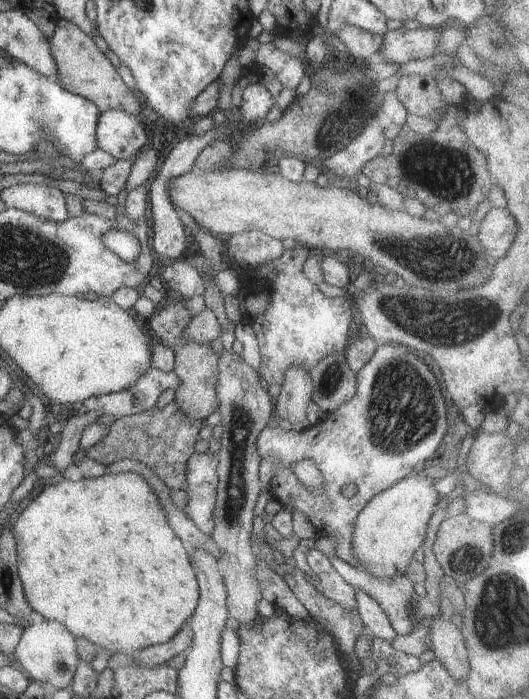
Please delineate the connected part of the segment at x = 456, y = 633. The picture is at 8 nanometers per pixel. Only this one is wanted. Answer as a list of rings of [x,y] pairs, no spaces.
[[[438,614],[434,616],[428,638],[436,660],[450,672],[452,678],[458,680],[470,672],[465,640],[456,624]]]

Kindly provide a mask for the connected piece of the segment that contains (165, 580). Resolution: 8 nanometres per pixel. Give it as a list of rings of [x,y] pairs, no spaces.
[[[134,472],[104,475],[99,478],[82,478],[78,482],[72,480],[47,481],[40,496],[32,499],[22,514],[17,515],[13,522],[17,547],[17,572],[23,586],[24,595],[32,610],[42,615],[46,621],[57,621],[62,624],[75,638],[86,638],[95,645],[113,655],[128,655],[134,650],[166,643],[172,640],[186,626],[193,616],[199,600],[199,586],[195,570],[191,562],[190,550],[182,545],[182,540],[174,533],[166,520],[166,512],[158,494],[152,490],[148,480]]]

